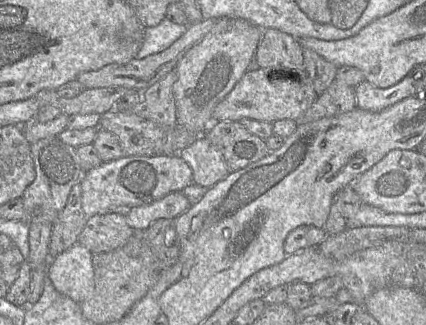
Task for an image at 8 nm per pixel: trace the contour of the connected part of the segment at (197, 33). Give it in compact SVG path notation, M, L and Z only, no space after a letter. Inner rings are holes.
M207 19L199 23L188 25L184 34L162 52L150 55L144 59L135 58L126 64L109 64L96 71L81 73L77 76L76 81L78 81L84 89L120 86L137 91L144 91L167 73L174 70L184 54L212 30L218 22L217 20L219 19Z

